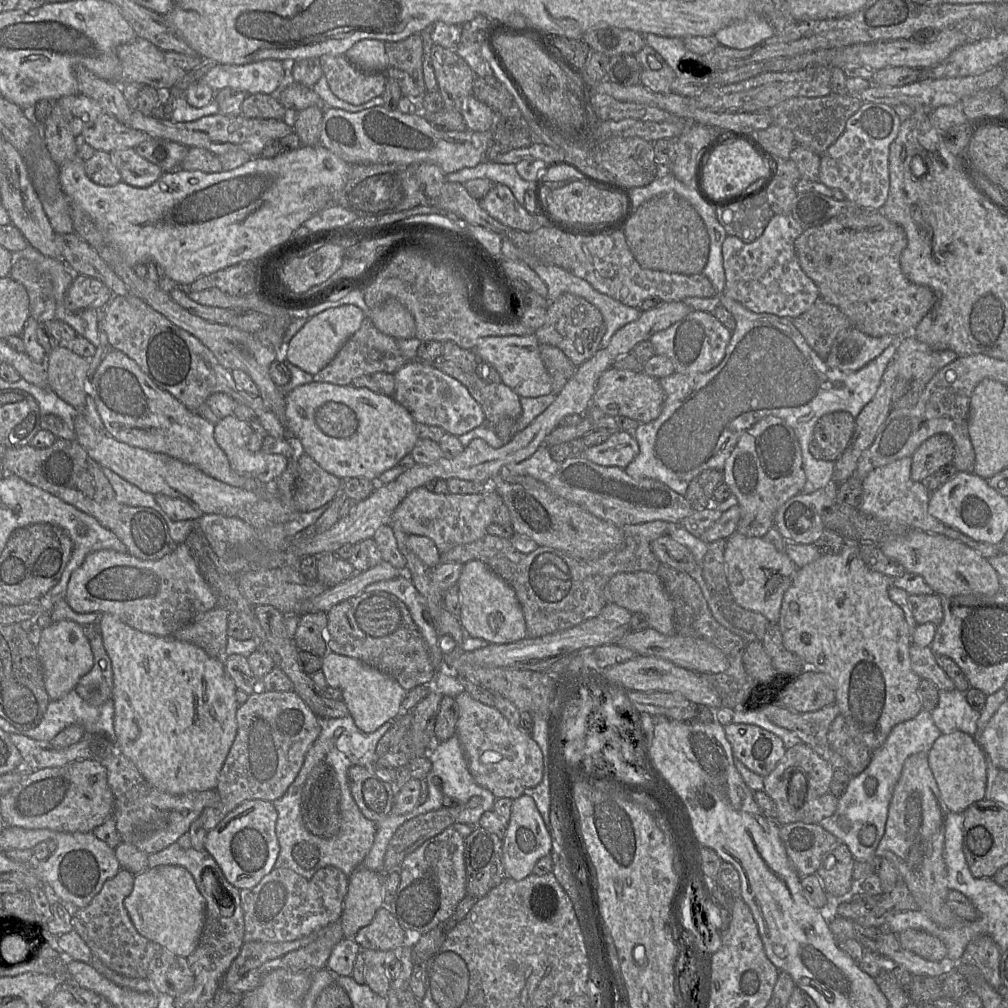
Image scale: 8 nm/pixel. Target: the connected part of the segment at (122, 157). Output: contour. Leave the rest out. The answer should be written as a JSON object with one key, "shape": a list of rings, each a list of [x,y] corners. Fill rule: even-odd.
{"shape":[[[134,148],[115,150],[110,152],[110,156],[122,181],[134,187],[148,187],[164,173],[160,167],[140,156]]]}

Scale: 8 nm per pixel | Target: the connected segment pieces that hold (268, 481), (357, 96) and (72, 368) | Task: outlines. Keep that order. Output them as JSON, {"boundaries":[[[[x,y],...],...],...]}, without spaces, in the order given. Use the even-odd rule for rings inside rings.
{"boundaries":[[[[230,415],[215,425],[214,438],[237,474],[254,478],[264,485],[272,485],[291,460],[281,454],[249,451],[247,444],[254,431],[248,422]]],[[[346,56],[320,57],[331,91],[341,100],[361,105],[384,93],[385,72],[368,72],[355,66]]],[[[58,345],[45,359],[48,387],[68,404],[82,412],[86,405],[86,381],[90,359]]]]}

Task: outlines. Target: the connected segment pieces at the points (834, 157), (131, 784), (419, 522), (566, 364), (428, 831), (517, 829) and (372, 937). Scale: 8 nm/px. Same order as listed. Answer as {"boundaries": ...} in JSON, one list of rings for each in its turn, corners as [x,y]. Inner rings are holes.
{"boundaries":[[[[862,102],[860,108],[846,122],[841,136],[821,155],[819,181],[830,189],[838,189],[845,199],[856,206],[880,210],[889,192],[889,148],[896,139],[902,120],[893,107],[884,103]]],[[[121,752],[108,755],[100,763],[107,769],[108,784],[114,796],[112,816],[122,842],[134,845],[149,855],[177,842],[205,808],[216,806],[220,802],[216,790],[193,791],[183,795],[172,795],[158,790]]],[[[421,486],[410,491],[400,502],[392,513],[390,524],[399,523],[408,535],[432,539],[441,554],[485,536],[487,527],[494,522],[495,512],[502,503],[502,497],[490,487],[479,494],[437,494]]],[[[540,344],[540,357],[551,377],[552,394],[558,395],[567,382],[573,377],[577,367],[557,347]]],[[[474,796],[467,803],[458,803],[454,807],[441,807],[438,810],[405,821],[395,831],[388,843],[381,874],[396,869],[399,870],[399,866],[408,854],[416,850],[428,839],[456,823],[462,811],[477,808],[481,803],[482,798]]],[[[523,794],[513,799],[510,820],[502,841],[503,864],[506,875],[516,881],[529,876],[536,862],[541,857],[551,853],[551,834],[531,796]]],[[[385,905],[376,911],[372,922],[359,929],[352,939],[362,950],[398,951],[404,945],[414,945],[413,941],[407,939],[404,929]]]]}

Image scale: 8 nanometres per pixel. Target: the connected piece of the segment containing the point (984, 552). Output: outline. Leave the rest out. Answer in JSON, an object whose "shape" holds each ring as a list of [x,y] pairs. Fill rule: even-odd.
{"shape":[[[904,457],[885,466],[873,469],[862,481],[862,501],[858,509],[864,514],[880,520],[897,523],[901,527],[918,529],[928,533],[944,535],[962,542],[985,558],[1001,554],[1001,545],[975,541],[960,531],[951,528],[928,512],[930,492],[923,483],[911,479],[911,457]]]}

